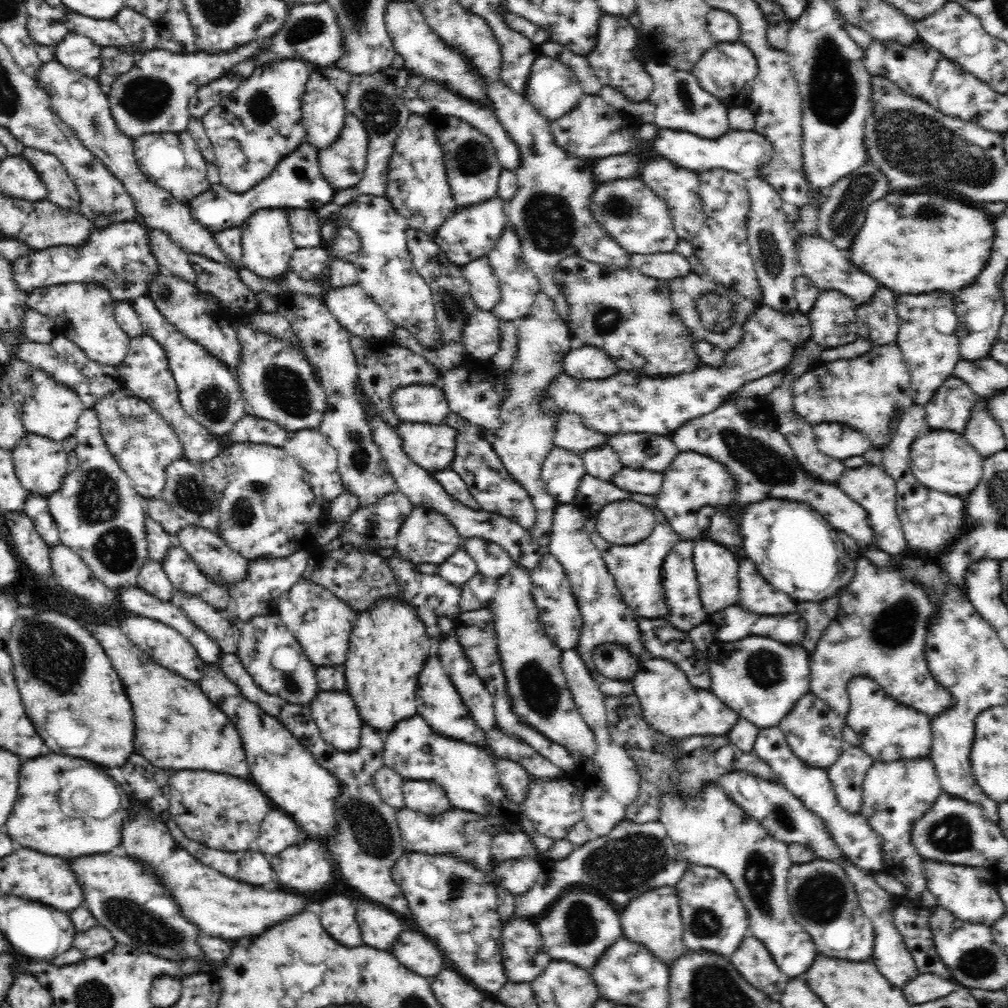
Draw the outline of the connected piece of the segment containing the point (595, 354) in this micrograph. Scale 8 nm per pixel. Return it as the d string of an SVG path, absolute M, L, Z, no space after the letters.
M588 345L570 349L564 356L563 368L566 375L578 380L604 380L620 372L604 350Z

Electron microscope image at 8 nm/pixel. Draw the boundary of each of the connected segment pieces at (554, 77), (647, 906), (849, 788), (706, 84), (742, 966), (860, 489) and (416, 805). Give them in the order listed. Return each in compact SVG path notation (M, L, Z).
M540 53L534 60L532 72L530 72L530 78L526 84L526 98L530 104L533 104L533 108L549 121L568 114L587 92L582 88L579 78L569 66L543 53Z
M658 887L644 891L630 900L620 914L623 936L630 941L646 946L650 952L664 961L668 968L687 950L683 941L682 917L679 896L675 887Z
M851 746L842 751L836 762L826 769L837 801L844 809L853 813L860 812L862 784L874 761L862 747Z
M741 40L733 43L716 41L693 66L691 73L698 79L702 89L718 97L729 109L738 106L749 107L749 94L758 74L758 63L750 47Z
M747 934L736 952L731 954L730 961L754 988L766 994L782 992L790 980L782 974L766 945L754 935Z
M864 463L864 465L846 469L838 478L836 484L854 501L857 501L868 515L868 523L874 531L874 544L891 555L902 555L908 551L897 511L897 491L895 480L888 475L881 465Z
M406 781L402 783L405 806L426 815L438 815L452 808L443 788L432 781Z

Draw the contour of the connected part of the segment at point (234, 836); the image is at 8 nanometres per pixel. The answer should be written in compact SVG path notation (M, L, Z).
M201 770L174 771L174 774L169 778L166 788L166 794L169 797L169 807L167 809L170 819L182 829L187 838L200 844L206 844L208 848L214 848L222 852L250 850L250 844L258 836L260 822L270 812L270 800L254 784L250 784L250 782L252 782L251 779L218 772Z

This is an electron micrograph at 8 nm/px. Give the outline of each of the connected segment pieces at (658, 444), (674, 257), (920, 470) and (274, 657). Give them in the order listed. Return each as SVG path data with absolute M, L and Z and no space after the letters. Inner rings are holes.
M618 433L608 437L607 445L618 455L624 467L644 469L663 473L678 454L678 447L670 440L670 436L651 435L648 433L635 434Z
M676 251L656 254L630 254L630 267L646 276L672 280L691 272L689 260Z
M929 429L914 440L909 453L914 476L936 492L964 498L974 492L974 487L981 479L984 458L958 432Z
M262 614L252 616L248 622L237 622L236 627L240 628L240 643L235 654L238 655L246 671L252 675L254 682L266 693L276 695L292 704L308 705L314 700L319 685L316 684L315 668L305 655L303 648L296 641L295 636L282 624L277 614Z

